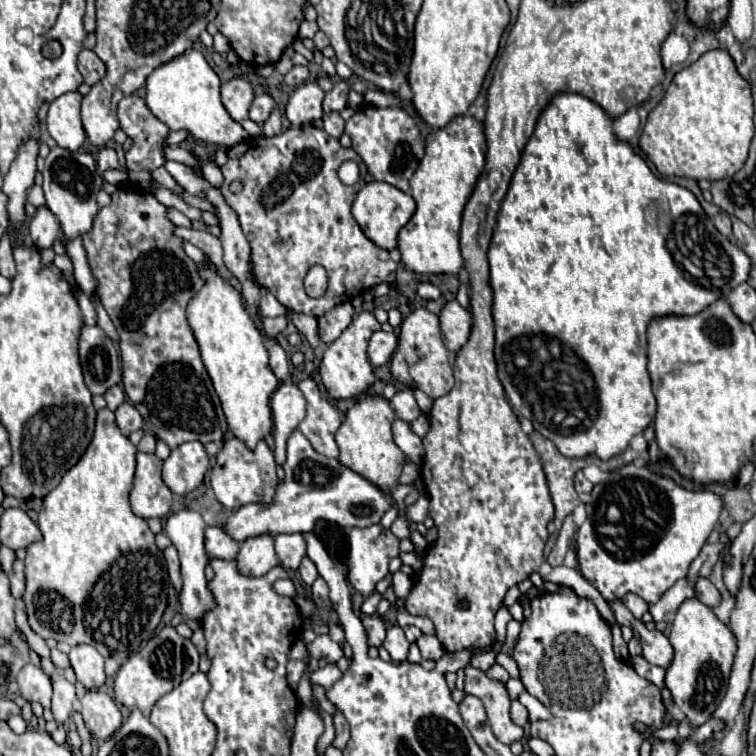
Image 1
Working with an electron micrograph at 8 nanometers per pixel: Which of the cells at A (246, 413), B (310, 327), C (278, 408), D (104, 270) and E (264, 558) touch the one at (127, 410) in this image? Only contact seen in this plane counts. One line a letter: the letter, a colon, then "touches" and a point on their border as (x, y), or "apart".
A: apart
B: apart
C: apart
D: touches (137, 410)
E: apart

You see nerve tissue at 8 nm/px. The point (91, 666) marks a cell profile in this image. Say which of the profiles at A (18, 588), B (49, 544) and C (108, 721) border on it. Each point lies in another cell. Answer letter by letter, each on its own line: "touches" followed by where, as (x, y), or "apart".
A: apart
B: touches (94, 647)
C: touches (94, 689)

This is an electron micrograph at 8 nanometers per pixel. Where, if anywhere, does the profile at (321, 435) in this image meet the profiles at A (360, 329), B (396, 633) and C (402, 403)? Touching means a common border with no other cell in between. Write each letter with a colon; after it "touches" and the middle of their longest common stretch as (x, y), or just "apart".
A: touches (329, 396)
B: apart
C: apart

